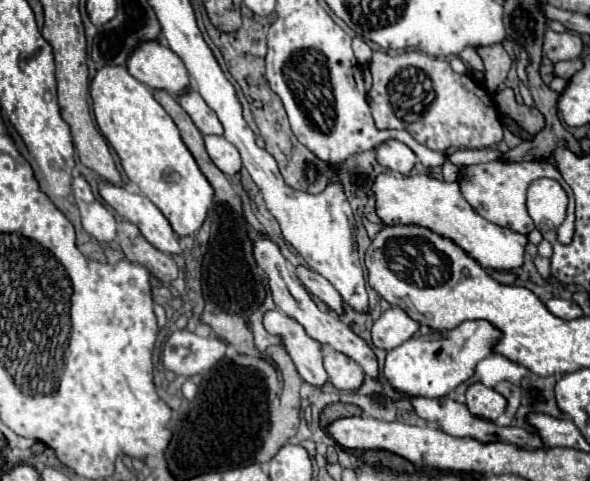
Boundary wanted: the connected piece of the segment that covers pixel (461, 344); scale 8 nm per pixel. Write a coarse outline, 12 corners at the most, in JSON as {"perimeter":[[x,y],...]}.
{"perimeter":[[488,321],[388,351],[382,405],[446,397],[492,355]]}

